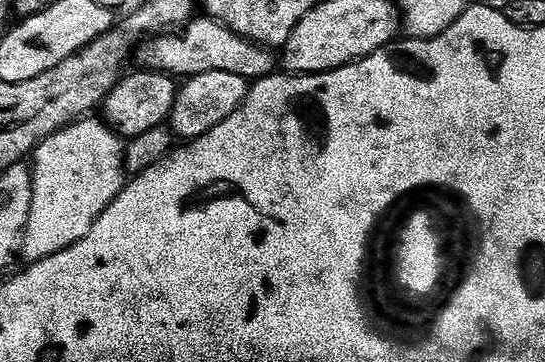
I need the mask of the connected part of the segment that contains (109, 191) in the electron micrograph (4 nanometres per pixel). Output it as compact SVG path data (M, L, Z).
M88 116L73 126L67 126L51 138L44 138L33 151L33 204L29 212L27 233L23 236L21 258L24 263L40 262L77 244L93 228L93 224L113 204L125 185L125 142L106 121Z

